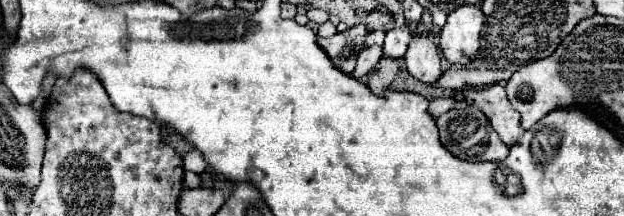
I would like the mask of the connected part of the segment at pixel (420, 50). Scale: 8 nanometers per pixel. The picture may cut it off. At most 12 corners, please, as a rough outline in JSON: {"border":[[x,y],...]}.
{"border":[[424,23],[404,55],[406,69],[426,85],[442,75],[434,31]]}

